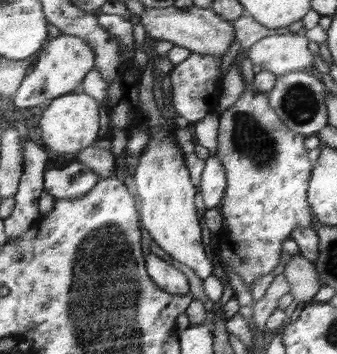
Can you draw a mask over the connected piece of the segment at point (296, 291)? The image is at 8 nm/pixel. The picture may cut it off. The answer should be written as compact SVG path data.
M291 255L285 265L283 276L289 284L289 292L294 302L298 302L298 310L314 301L314 296L320 290L321 282L315 266L302 255Z

